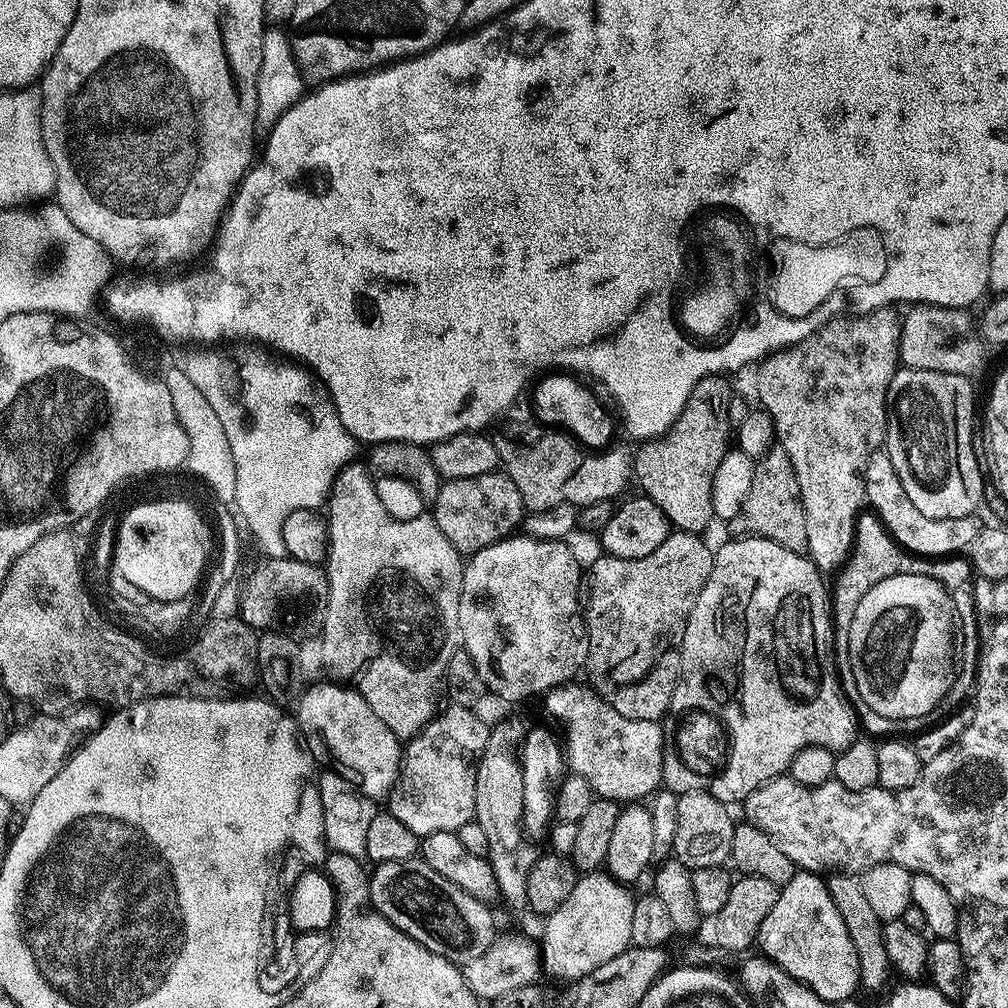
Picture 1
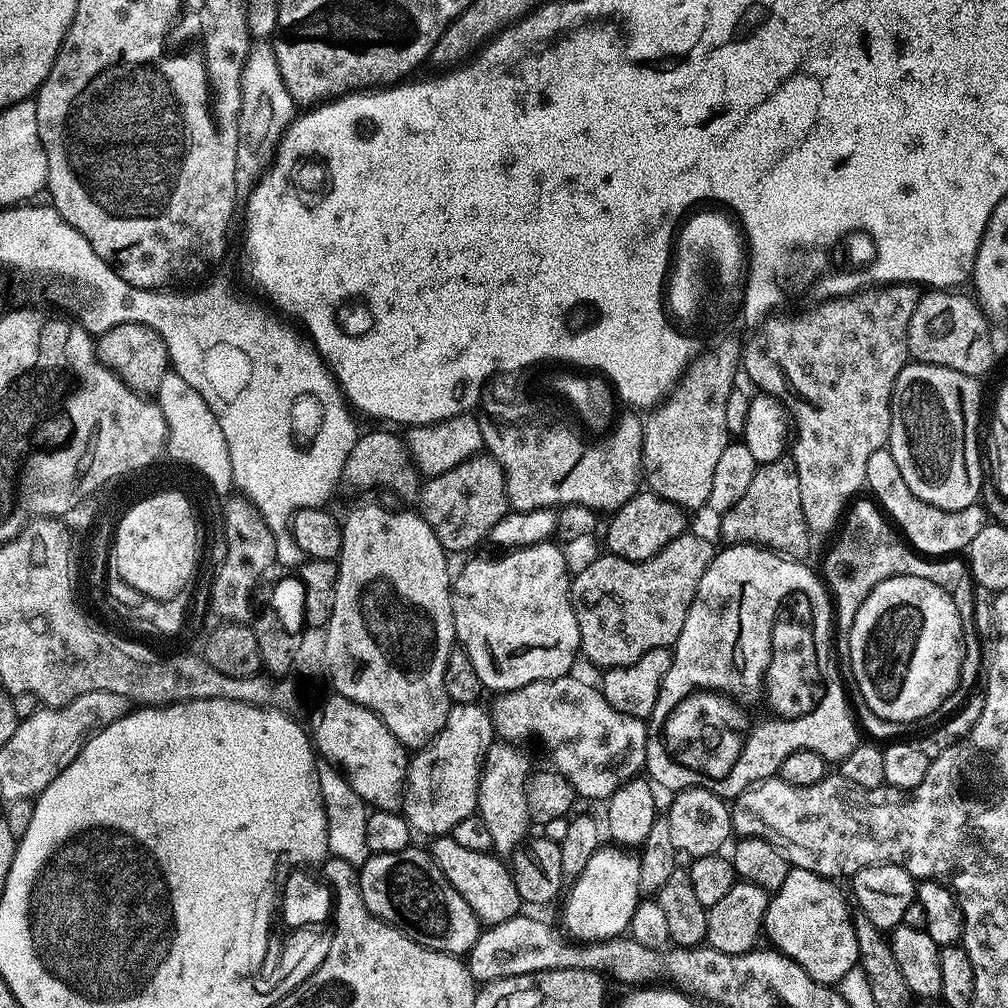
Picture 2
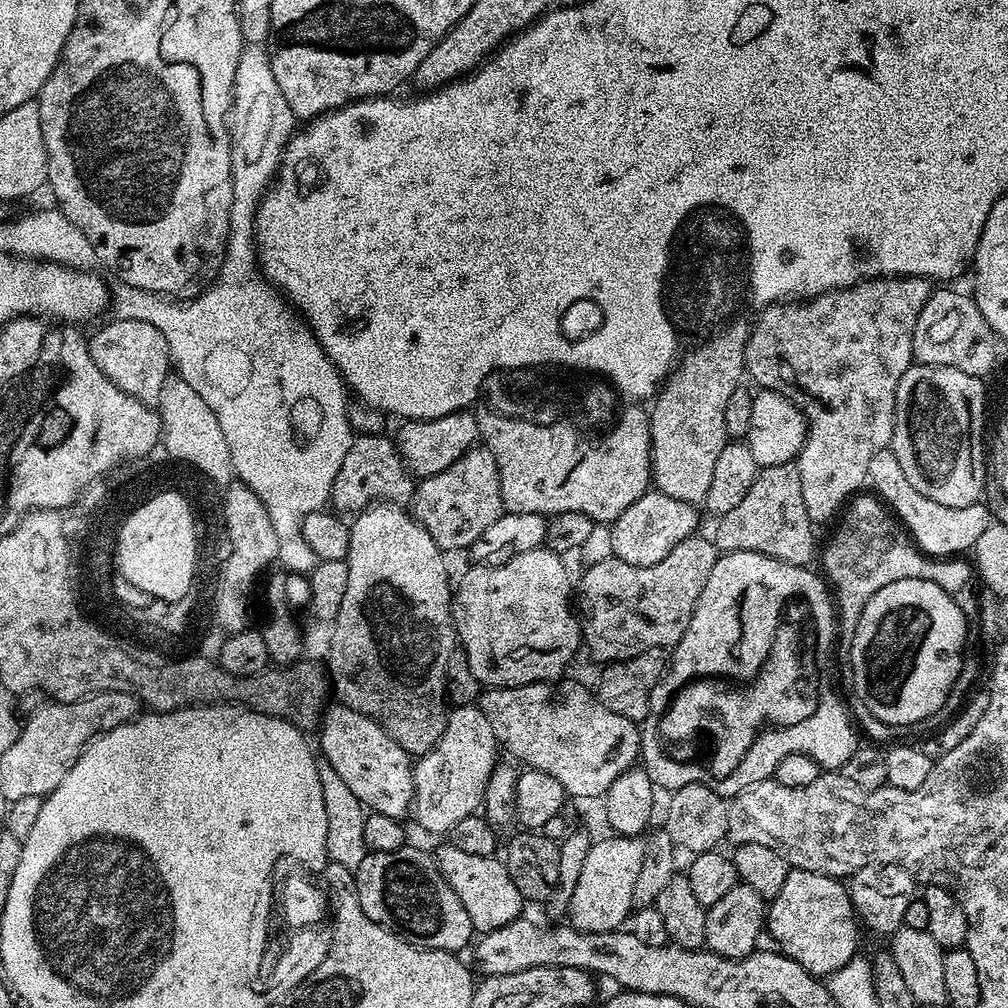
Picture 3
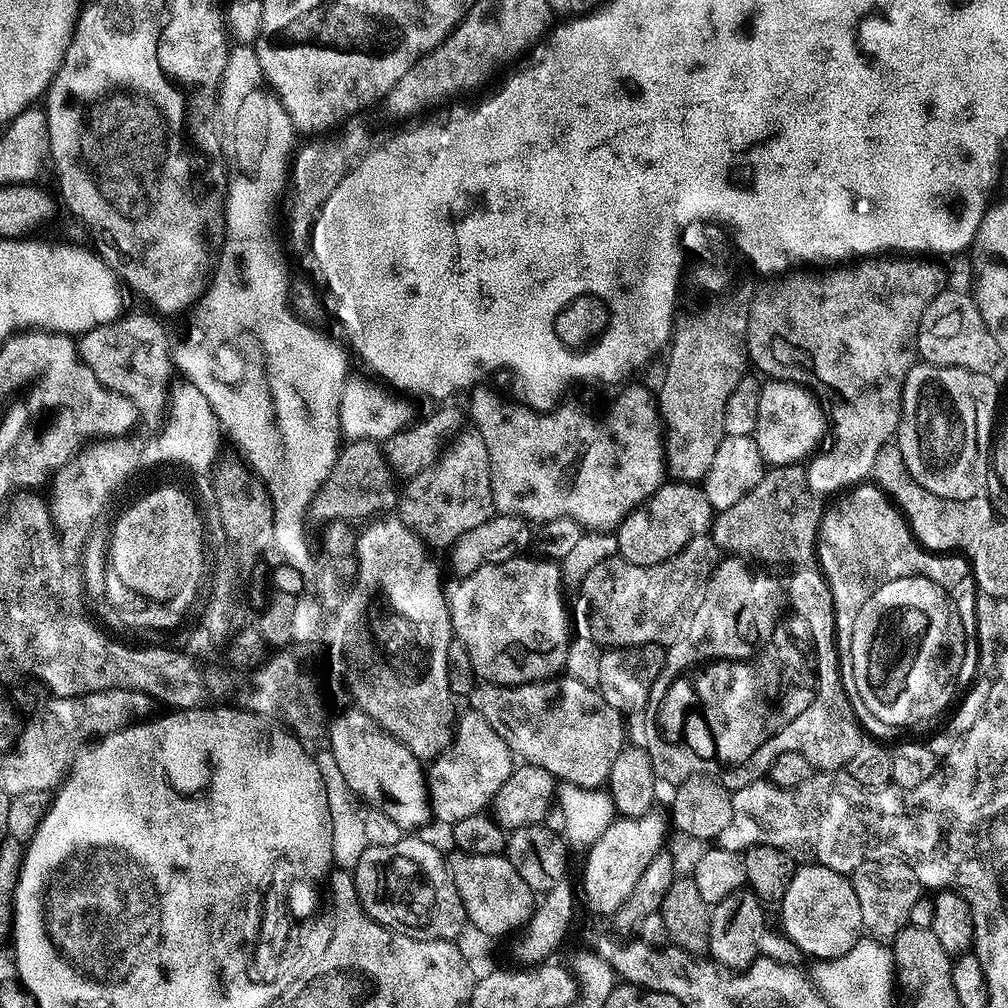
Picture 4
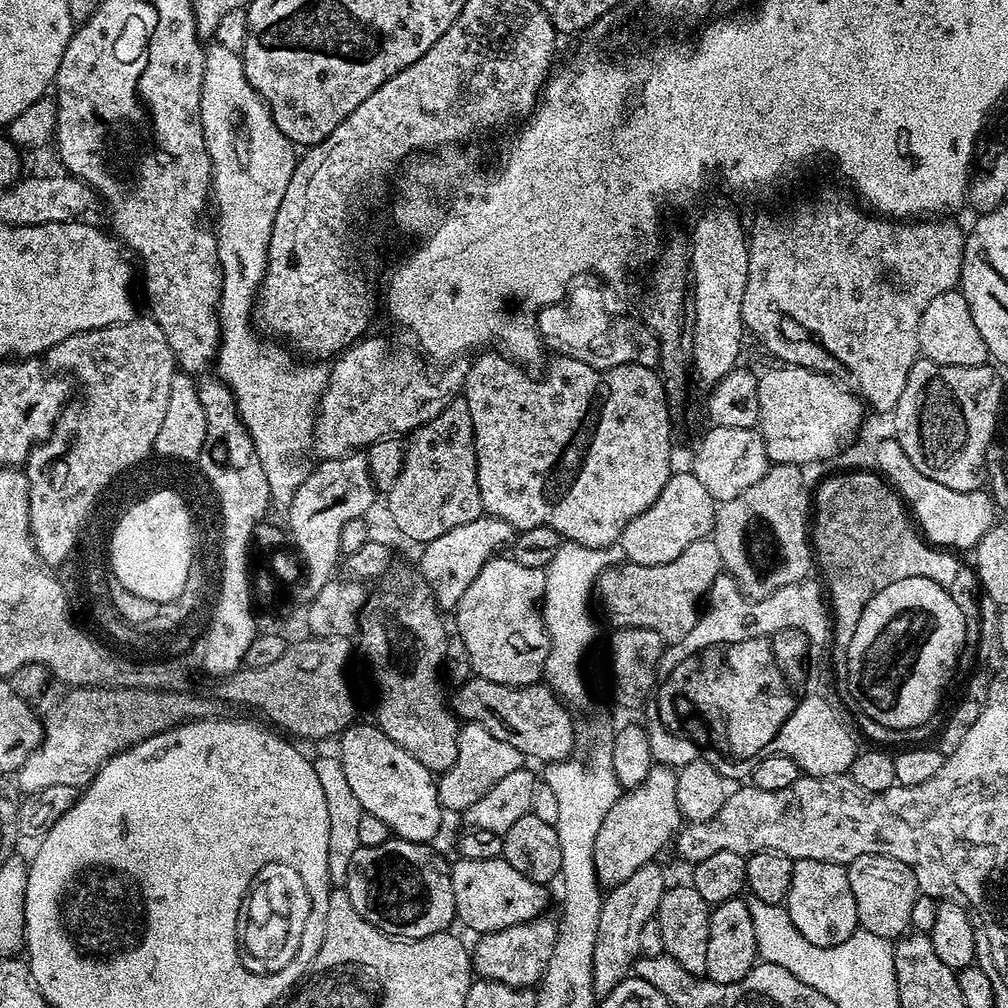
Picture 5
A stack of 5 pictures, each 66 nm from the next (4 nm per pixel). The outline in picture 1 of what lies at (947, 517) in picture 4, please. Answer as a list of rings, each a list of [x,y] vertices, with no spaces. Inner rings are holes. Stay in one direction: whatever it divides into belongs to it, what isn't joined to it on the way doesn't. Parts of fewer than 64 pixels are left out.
[[[887,451],[872,452],[863,474],[864,494],[871,511],[879,516],[880,523],[887,528],[892,539],[901,548],[917,556],[947,558],[953,554],[963,553],[968,545],[974,542],[974,538],[981,530],[981,521],[976,521],[975,515],[946,518],[945,520],[926,518],[926,514],[922,514],[922,510],[918,510],[914,506],[914,502],[910,502],[910,498],[906,498],[906,490],[902,490],[902,482],[890,462]]]

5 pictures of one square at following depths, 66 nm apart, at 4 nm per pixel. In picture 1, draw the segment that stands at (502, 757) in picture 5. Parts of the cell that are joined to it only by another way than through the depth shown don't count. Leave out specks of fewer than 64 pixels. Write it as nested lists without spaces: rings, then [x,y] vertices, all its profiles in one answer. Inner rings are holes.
[[[449,703],[447,707],[445,712],[443,709],[433,716],[431,722],[417,736],[403,745],[400,776],[386,797],[387,811],[392,812],[398,822],[410,826],[410,830],[414,830],[414,834],[421,838],[439,832],[457,833],[460,827],[472,822],[476,814],[474,762],[479,760],[486,746],[490,724],[479,716],[479,711],[454,703]]]

